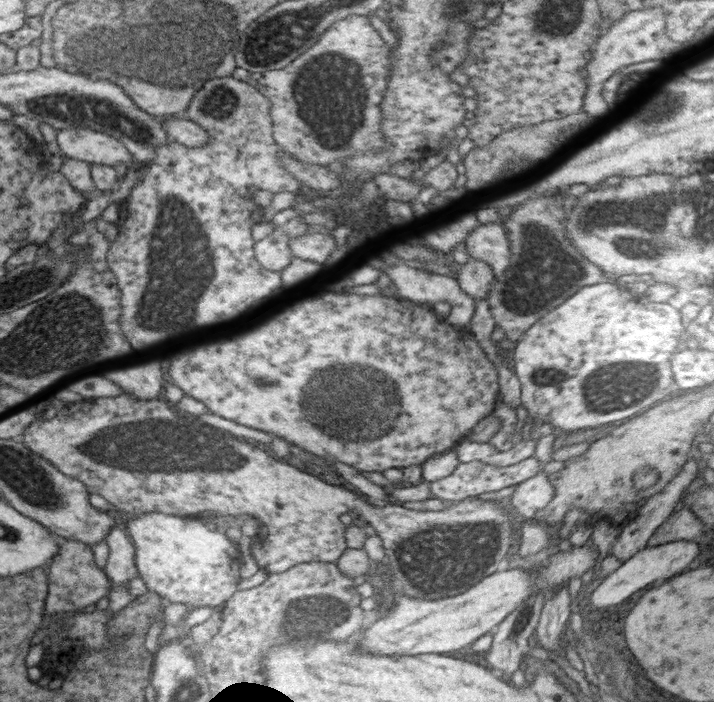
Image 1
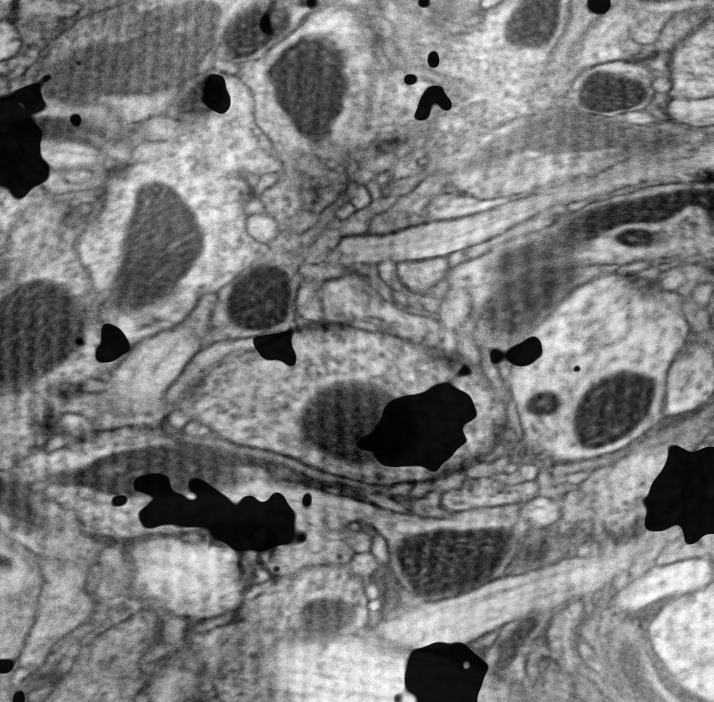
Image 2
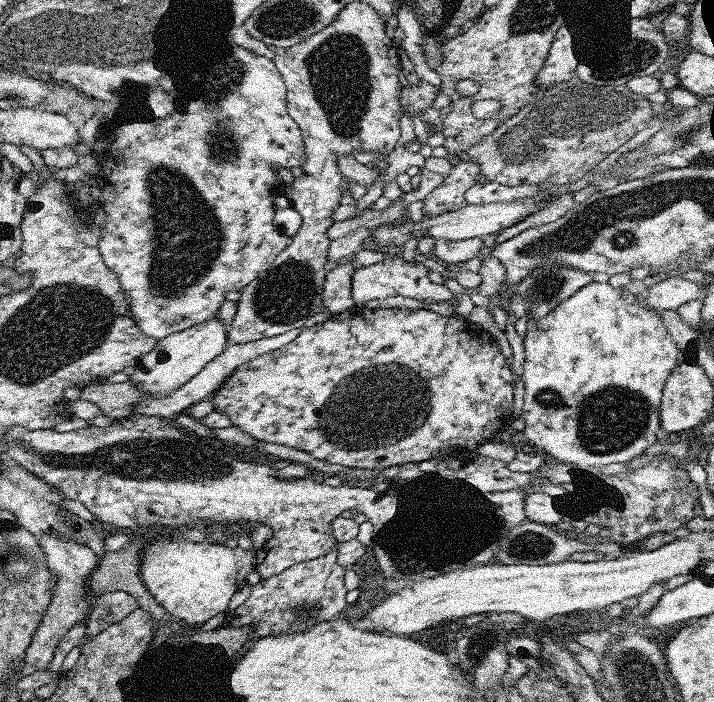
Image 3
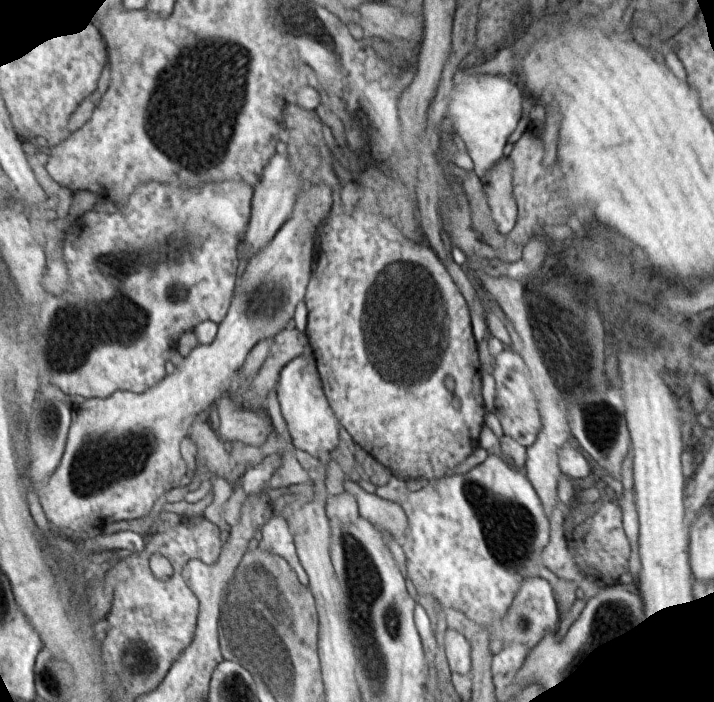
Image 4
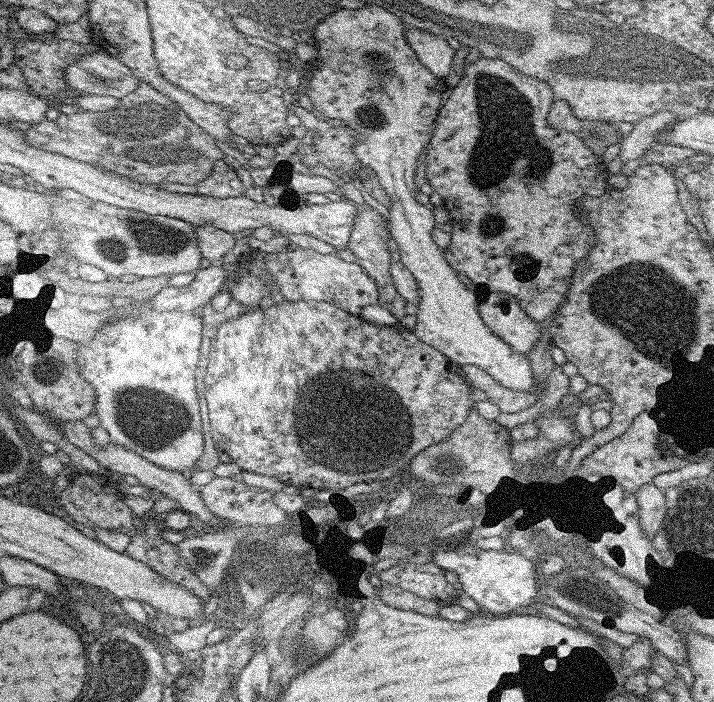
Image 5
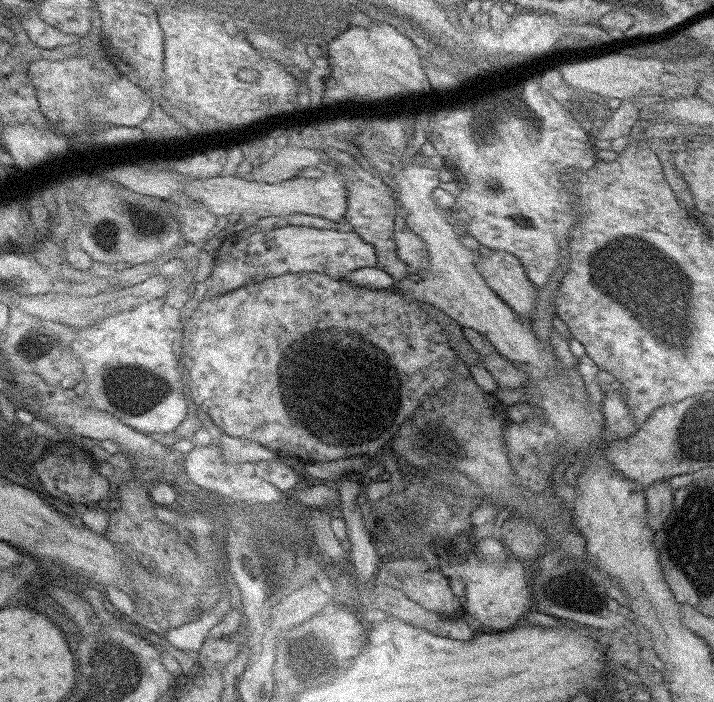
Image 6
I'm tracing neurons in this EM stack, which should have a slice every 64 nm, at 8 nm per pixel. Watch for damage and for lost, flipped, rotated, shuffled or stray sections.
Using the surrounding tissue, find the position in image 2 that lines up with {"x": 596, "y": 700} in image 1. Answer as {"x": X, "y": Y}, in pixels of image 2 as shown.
{"x": 617, "y": 701}

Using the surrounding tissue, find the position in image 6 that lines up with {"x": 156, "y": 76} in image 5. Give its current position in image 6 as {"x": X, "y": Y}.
{"x": 168, "y": 95}

